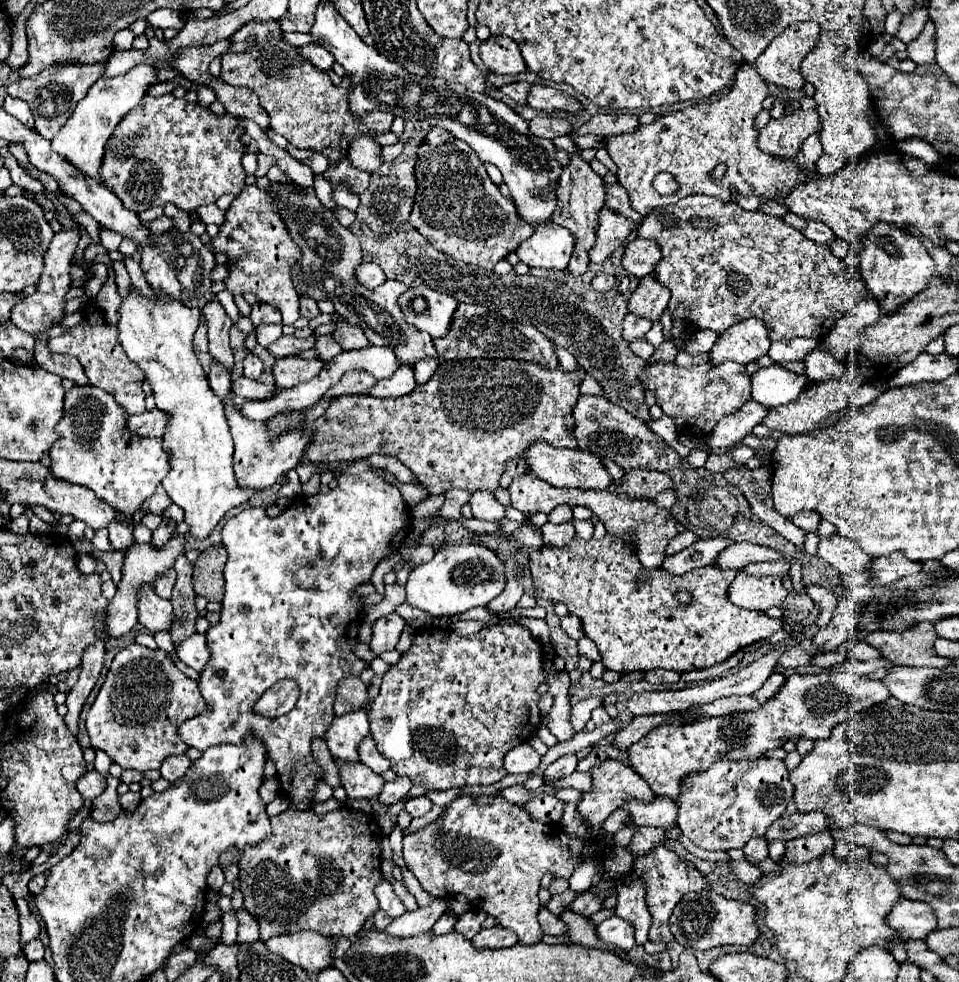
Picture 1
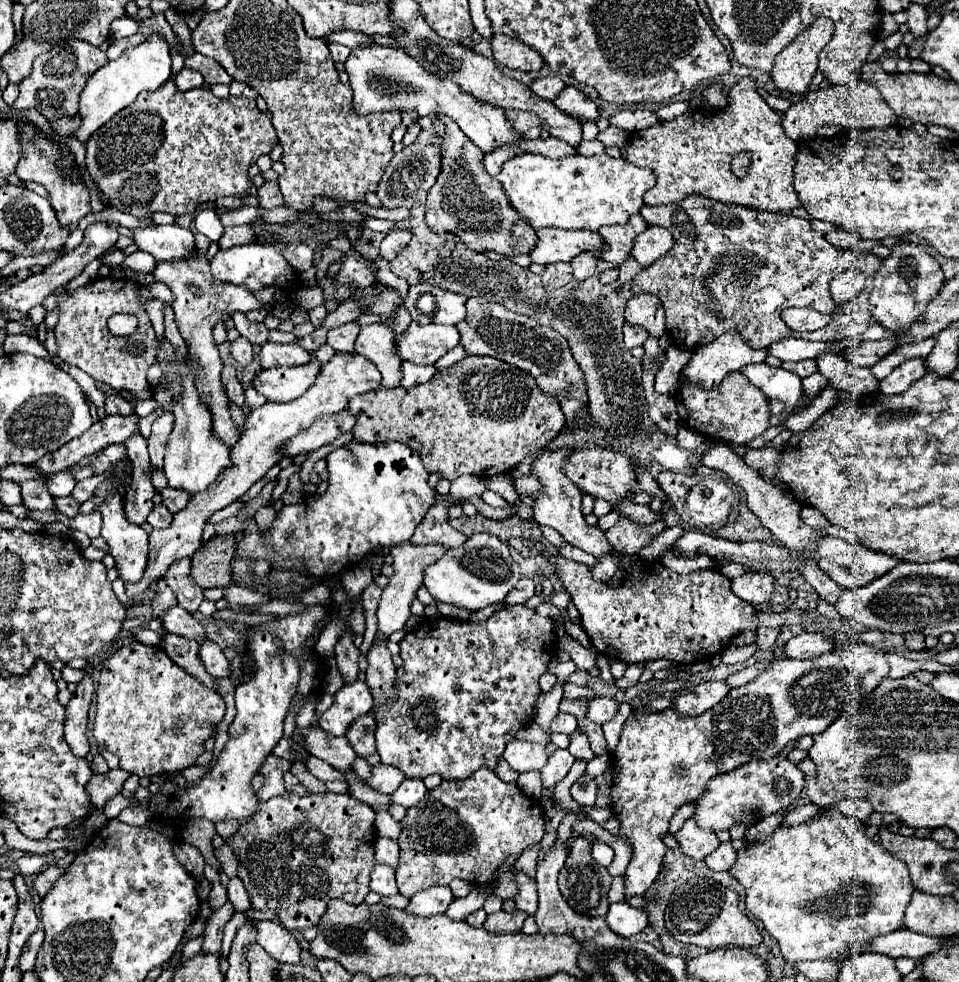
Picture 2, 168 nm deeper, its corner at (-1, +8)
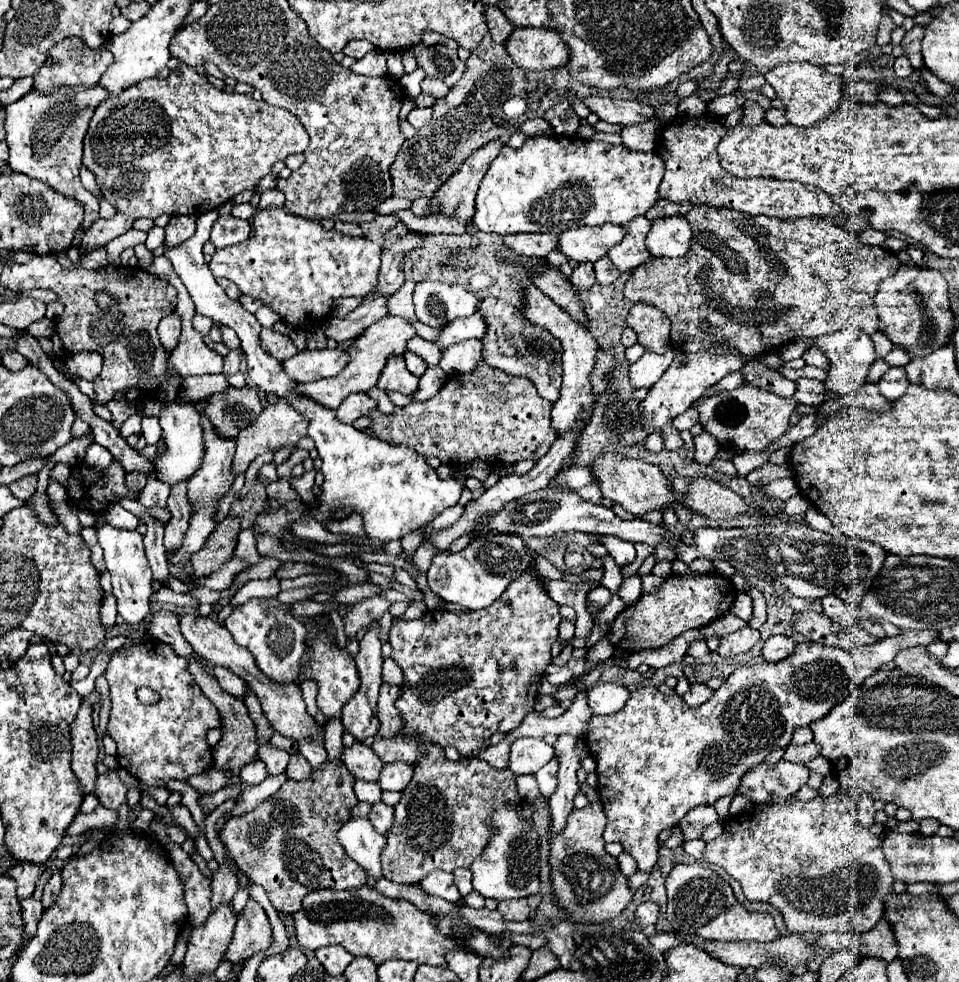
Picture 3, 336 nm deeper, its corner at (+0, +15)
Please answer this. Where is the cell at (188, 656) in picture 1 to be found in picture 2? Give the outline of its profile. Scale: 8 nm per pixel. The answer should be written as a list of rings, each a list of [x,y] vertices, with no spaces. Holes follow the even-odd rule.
[[[206,641],[202,644],[199,648],[199,658],[213,677],[231,677],[231,665],[216,643]]]

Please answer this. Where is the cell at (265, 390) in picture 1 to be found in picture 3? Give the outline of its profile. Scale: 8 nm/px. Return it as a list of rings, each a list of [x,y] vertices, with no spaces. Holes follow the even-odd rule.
[[[302,350],[294,358],[288,358],[282,362],[284,372],[300,382],[314,382],[320,378],[336,376],[346,364],[346,356],[342,350]]]

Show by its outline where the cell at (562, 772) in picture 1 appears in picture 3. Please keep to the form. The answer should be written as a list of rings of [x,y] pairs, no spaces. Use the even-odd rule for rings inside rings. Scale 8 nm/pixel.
[[[554,758],[554,760],[550,760],[546,766],[542,766],[534,776],[536,776],[536,780],[538,780],[538,786],[540,786],[540,792],[542,792],[542,796],[550,796],[554,790],[556,790],[556,784],[558,784],[558,760]]]

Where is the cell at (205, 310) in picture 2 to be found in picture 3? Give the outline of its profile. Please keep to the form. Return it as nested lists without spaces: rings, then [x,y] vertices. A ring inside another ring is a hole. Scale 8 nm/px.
[[[204,410],[200,412],[200,424],[204,428],[204,456],[202,456],[202,464],[200,468],[188,478],[188,500],[196,506],[196,512],[192,514],[190,520],[190,528],[186,532],[184,544],[182,548],[172,556],[174,564],[182,564],[184,570],[192,576],[192,566],[190,566],[190,556],[202,548],[202,544],[206,542],[206,538],[210,536],[210,532],[214,530],[214,514],[216,514],[216,502],[230,490],[232,484],[232,474],[230,474],[230,466],[232,466],[232,456],[234,456],[234,448],[236,448],[236,440],[234,438],[224,438],[216,432],[216,428],[212,428],[212,422],[208,420],[208,416],[204,414]]]

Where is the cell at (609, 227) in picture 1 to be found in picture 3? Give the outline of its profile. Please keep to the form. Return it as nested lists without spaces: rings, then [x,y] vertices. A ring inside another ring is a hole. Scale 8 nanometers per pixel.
[[[638,216],[624,226],[626,232],[624,240],[608,250],[608,258],[614,262],[614,266],[620,272],[630,272],[650,258],[644,246],[644,238],[648,230],[650,230],[650,220],[646,216]]]

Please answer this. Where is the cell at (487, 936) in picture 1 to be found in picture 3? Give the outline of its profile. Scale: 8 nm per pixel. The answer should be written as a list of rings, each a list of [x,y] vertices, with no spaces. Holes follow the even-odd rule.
[[[540,894],[528,896],[528,898],[518,898],[518,900],[504,900],[504,902],[498,904],[498,912],[506,920],[522,922],[522,920],[530,918],[530,914],[538,908],[538,904],[540,904]]]

